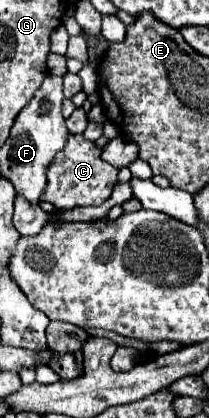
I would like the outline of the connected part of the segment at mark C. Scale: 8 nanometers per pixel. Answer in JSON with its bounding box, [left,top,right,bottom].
[40,134,118,210]

